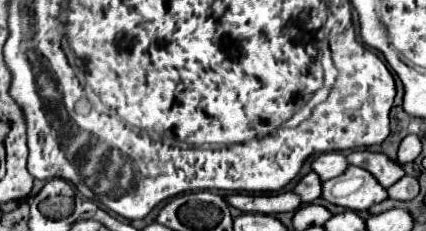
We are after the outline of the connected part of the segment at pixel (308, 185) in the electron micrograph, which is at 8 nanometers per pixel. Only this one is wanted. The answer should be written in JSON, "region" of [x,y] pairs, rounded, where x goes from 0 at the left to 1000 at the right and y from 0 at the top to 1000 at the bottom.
{"region":[[[721,749],[716,766],[707,766],[697,784],[697,801],[688,810],[688,835],[702,835],[707,879],[730,879],[739,861],[749,861],[754,844],[754,784],[739,749]]]}

